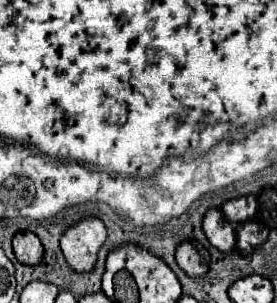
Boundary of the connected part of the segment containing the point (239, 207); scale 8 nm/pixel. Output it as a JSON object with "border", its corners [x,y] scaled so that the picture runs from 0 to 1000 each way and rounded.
{"border":[[[910,644],[895,650],[866,650],[866,657],[838,657],[816,663],[801,677],[801,703],[838,729],[838,736],[874,736],[874,729],[903,729],[924,710],[924,657]]]}

